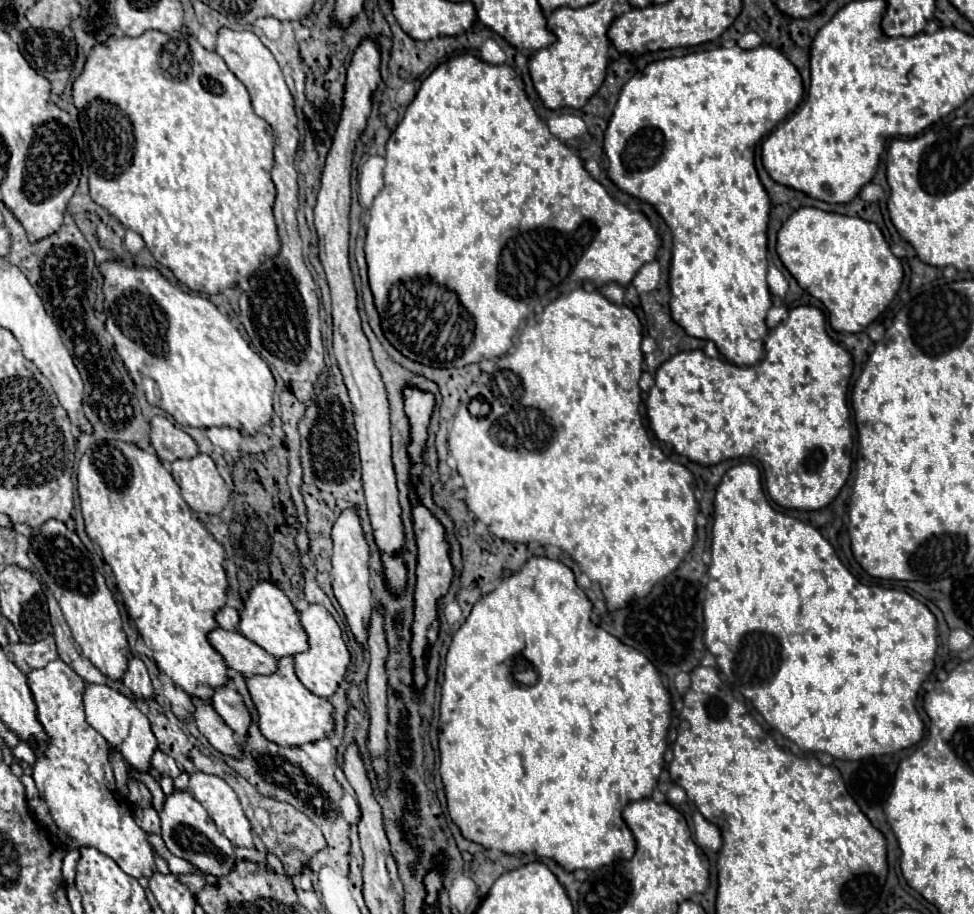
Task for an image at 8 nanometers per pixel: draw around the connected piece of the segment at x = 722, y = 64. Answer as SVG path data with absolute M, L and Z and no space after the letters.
M738 46L732 48L716 48L708 52L694 52L680 58L666 58L652 62L644 68L644 72L632 76L620 92L620 98L616 102L616 108L612 112L612 118L608 122L606 134L604 134L604 154L608 156L608 178L624 192L630 194L646 204L650 204L670 226L672 232L672 264L670 264L670 312L672 320L684 328L688 336L700 338L700 340L712 340L718 348L718 352L734 362L736 366L752 366L760 360L764 352L764 338L768 334L764 318L768 308L772 306L770 290L766 284L766 228L768 228L768 214L770 214L770 200L764 190L764 186L758 180L756 168L754 168L754 146L770 134L770 130L780 124L790 112L796 110L798 102L802 100L804 88L802 78L794 64L778 50L770 46L758 46L754 50L742 50Z

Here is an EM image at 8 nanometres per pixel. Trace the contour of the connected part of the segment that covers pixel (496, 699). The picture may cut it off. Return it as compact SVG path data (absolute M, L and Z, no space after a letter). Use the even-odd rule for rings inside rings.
M530 558L520 572L506 578L494 592L482 596L474 604L470 616L460 626L460 630L452 636L446 654L440 700L440 776L444 782L448 814L452 822L460 828L462 836L484 848L496 848L510 856L534 854L540 858L552 858L566 872L598 870L616 860L630 860L634 856L636 842L622 820L622 810L628 802L652 796L652 790L662 772L666 730L670 724L670 694L662 686L660 674L656 672L652 662L634 648L620 644L620 640L610 636L606 630L594 626L590 622L590 610L592 604L586 594L576 586L570 568L566 568L562 562L548 558Z

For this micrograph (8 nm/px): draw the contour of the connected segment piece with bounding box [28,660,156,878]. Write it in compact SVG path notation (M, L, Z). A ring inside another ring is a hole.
M52 660L46 664L46 668L38 668L28 674L28 686L30 686L32 698L36 702L38 722L42 724L42 728L48 736L44 742L30 742L30 748L36 754L32 778L36 782L38 792L48 802L54 824L66 834L64 846L76 848L76 850L96 848L98 852L112 858L128 876L150 878L156 872L156 864L154 864L154 852L146 840L146 832L134 822L128 802L124 802L120 798L120 794L116 792L114 772L112 772L112 764L108 760L108 754L110 754L108 742L104 740L104 736L100 736L100 732L96 732L94 728L88 728L88 724L84 720L84 706L82 706L84 680L62 660Z

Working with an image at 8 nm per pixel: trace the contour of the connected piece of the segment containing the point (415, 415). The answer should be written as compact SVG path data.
M410 390L404 392L406 400L406 416L410 418L412 424L412 448L408 454L412 456L412 476L418 480L422 472L422 450L424 450L424 440L426 440L426 428L430 422L430 414L434 408L434 396L428 392L420 390Z

